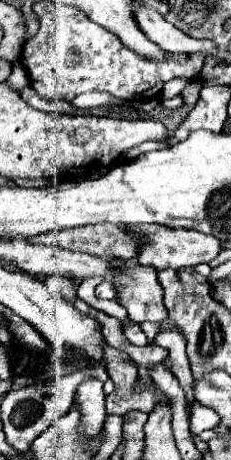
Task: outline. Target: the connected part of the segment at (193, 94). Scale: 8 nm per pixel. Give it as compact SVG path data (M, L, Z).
M199 82L189 83L182 91L182 96L186 104L195 104L199 99L202 84Z

